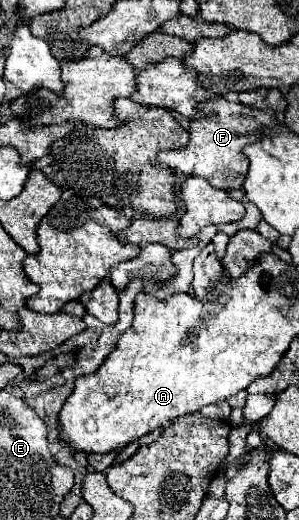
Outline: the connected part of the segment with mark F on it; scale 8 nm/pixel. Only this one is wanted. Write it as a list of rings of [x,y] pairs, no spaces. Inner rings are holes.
[[[214,98],[210,102],[200,102],[198,110],[202,112],[202,116],[190,120],[188,146],[178,148],[178,150],[158,152],[156,156],[158,162],[186,176],[200,176],[208,180],[214,188],[222,188],[222,190],[242,188],[246,172],[248,172],[248,160],[242,154],[242,148],[250,142],[260,140],[260,134],[256,134],[260,132],[260,128],[278,124],[276,114],[270,110],[262,112],[258,108],[250,108],[240,102],[230,102],[226,98]]]

